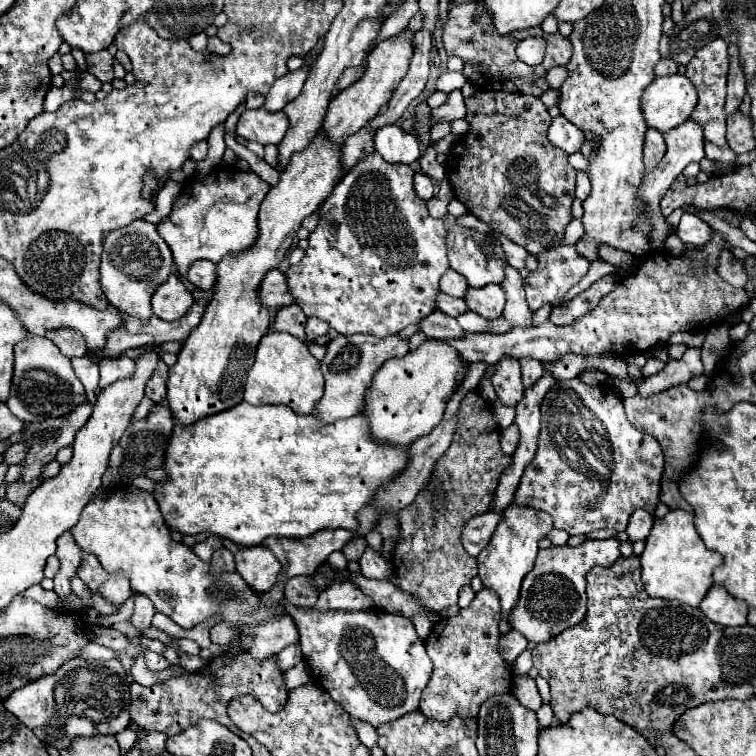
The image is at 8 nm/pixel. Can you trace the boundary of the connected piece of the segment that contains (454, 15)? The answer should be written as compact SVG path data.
M477 1L473 3L463 3L463 5L455 5L449 9L447 15L447 23L443 25L443 45L447 49L447 55L457 55L465 61L463 67L463 75L465 79L479 91L509 91L509 93L523 93L523 95L533 95L533 97L541 97L549 85L545 81L545 75L551 67L557 65L567 65L567 61L571 59L571 43L569 39L565 39L559 33L559 41L547 41L547 53L545 59L539 67L529 67L523 61L517 59L515 55L515 47L519 41L523 41L525 37L543 37L543 29L541 27L533 27L527 31L515 31L509 35L499 35L495 31L495 27L491 25L489 17L483 17L479 23L473 19L477 9Z

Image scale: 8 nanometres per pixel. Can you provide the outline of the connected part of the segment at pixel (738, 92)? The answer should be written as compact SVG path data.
M729 43L729 75L727 75L727 115L733 115L745 97L745 77L743 65L739 65L739 49L735 43Z

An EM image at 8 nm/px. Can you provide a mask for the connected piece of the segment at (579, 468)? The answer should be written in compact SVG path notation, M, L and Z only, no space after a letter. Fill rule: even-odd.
M579 379L557 381L541 401L541 435L535 459L525 469L521 485L515 493L515 503L541 509L553 517L555 529L565 529L569 535L589 535L597 529L625 531L635 509L645 509L651 515L659 503L663 473L663 453L659 443L637 431L625 417L623 401L609 385L585 385Z

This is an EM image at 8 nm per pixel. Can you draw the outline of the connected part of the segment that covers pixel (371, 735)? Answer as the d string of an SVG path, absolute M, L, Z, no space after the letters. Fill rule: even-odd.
M353 719L353 727L355 727L355 731L357 731L363 745L367 745L369 749L373 749L377 745L377 731L371 725L365 725L363 721Z

